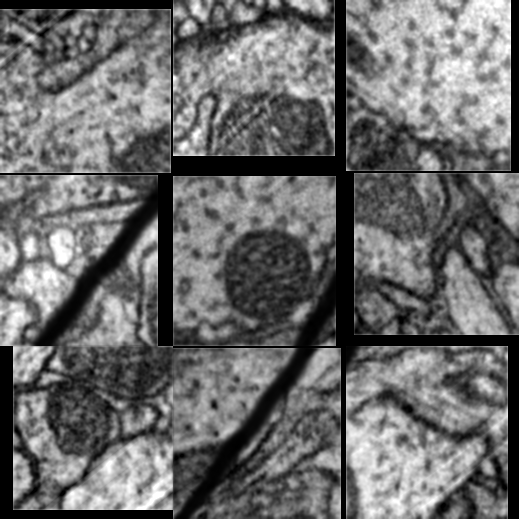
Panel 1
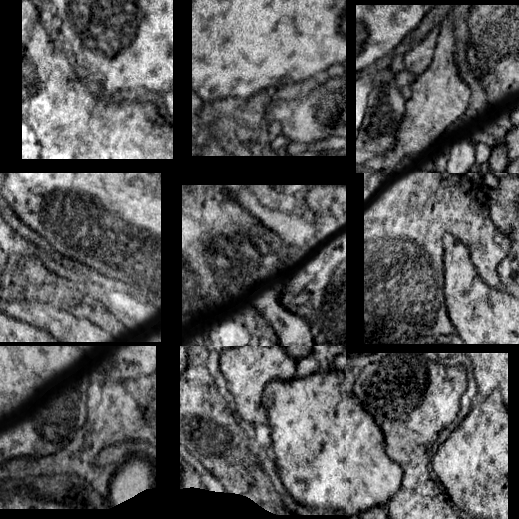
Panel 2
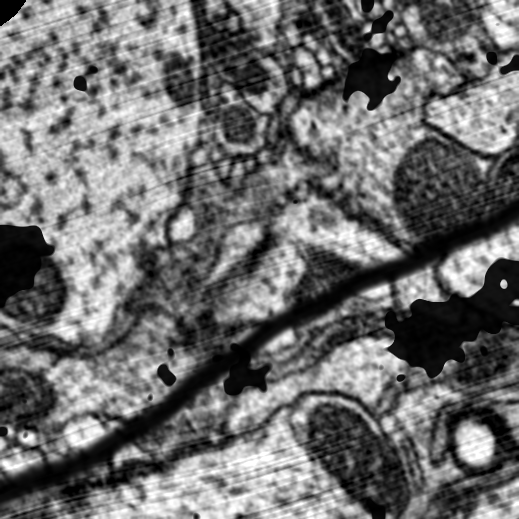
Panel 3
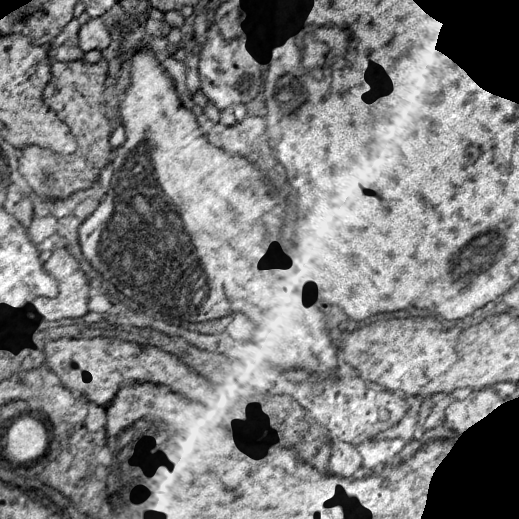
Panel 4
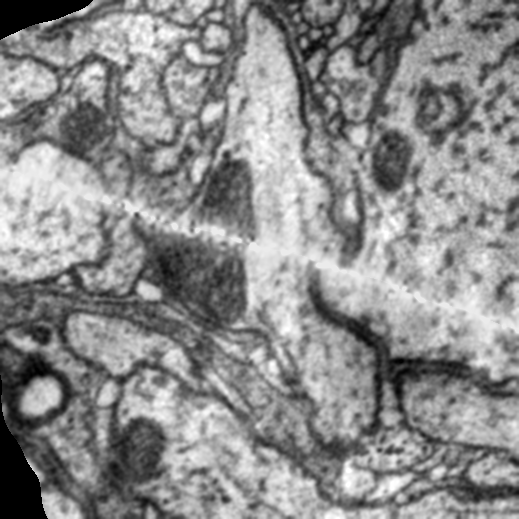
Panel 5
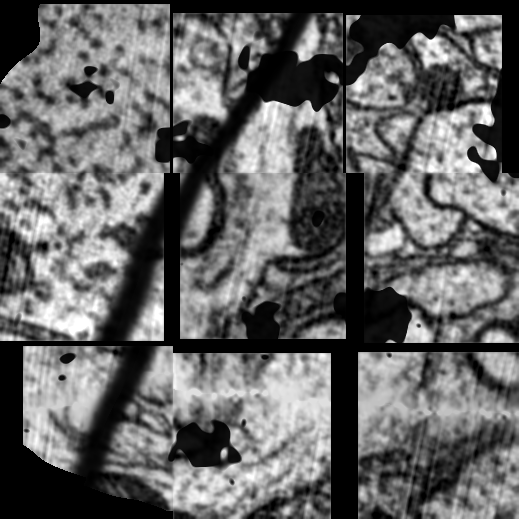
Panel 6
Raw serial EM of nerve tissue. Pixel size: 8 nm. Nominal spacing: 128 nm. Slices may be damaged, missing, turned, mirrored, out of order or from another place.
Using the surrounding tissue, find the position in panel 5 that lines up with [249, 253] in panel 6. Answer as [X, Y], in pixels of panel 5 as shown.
[275, 316]

